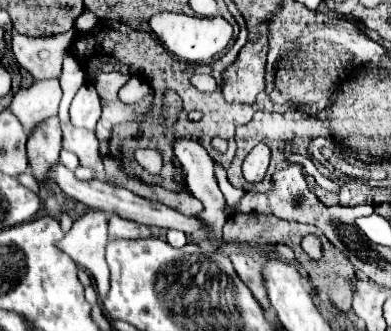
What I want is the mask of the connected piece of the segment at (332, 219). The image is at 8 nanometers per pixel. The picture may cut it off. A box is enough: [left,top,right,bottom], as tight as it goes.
[225,165,375,259]

